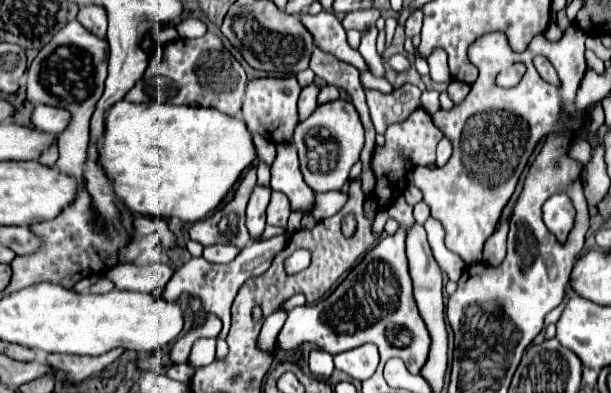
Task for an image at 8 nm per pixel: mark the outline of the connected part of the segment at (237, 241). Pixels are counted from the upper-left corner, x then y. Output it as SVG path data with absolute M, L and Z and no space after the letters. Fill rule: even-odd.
M252 166L244 174L230 202L226 202L210 218L192 224L190 238L194 242L200 242L202 246L230 244L240 250L246 244L250 244L250 234L244 226L244 212L246 212L246 204L254 186L256 186L256 166Z

